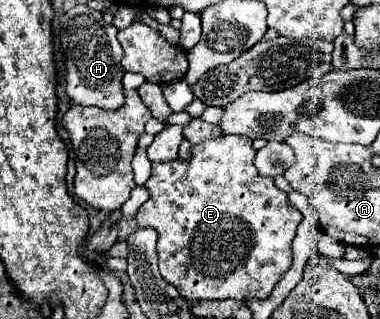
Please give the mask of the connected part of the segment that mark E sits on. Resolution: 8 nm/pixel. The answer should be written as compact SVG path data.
M221 136L221 138L215 138L215 140L205 140L205 142L197 144L197 146L191 146L191 158L189 160L175 158L175 160L169 160L169 162L155 162L153 164L153 174L145 182L145 188L149 192L149 200L139 208L135 220L137 220L139 228L153 228L159 234L159 238L157 238L159 272L161 272L161 276L169 284L177 286L179 294L185 300L227 300L227 298L243 300L243 302L251 300L251 298L263 300L263 298L267 298L271 294L273 286L281 280L281 276L291 266L291 258L293 258L291 240L295 238L297 226L301 222L301 212L287 200L287 194L275 186L273 178L265 178L265 176L261 176L255 170L253 158L255 158L255 150L253 150L249 138L243 138L243 136Z

